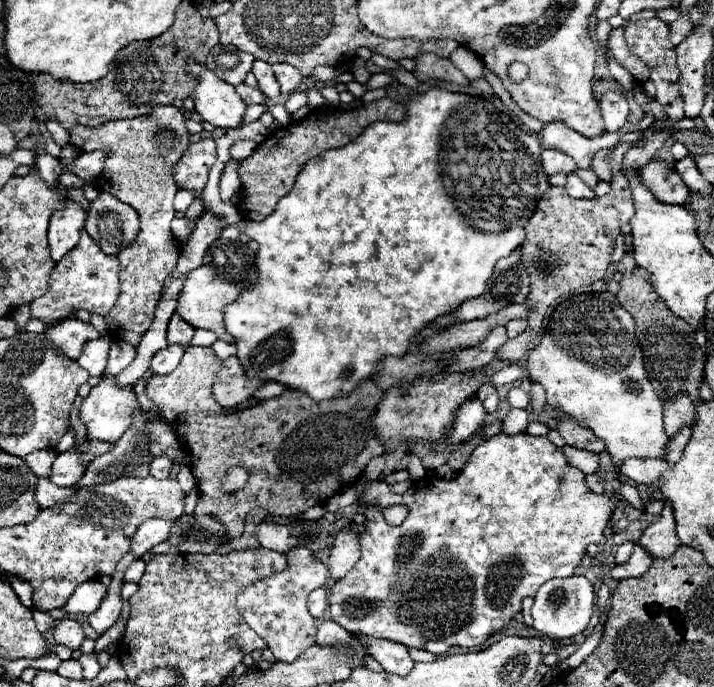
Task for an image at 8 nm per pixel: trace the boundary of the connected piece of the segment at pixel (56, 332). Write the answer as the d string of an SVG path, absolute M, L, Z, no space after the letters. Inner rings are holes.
M67 318L67 320L51 326L45 332L45 336L49 336L49 340L53 340L53 344L57 344L57 348L61 348L61 352L65 352L71 360L75 360L81 354L83 344L99 338L101 332L95 330L95 326L91 322Z

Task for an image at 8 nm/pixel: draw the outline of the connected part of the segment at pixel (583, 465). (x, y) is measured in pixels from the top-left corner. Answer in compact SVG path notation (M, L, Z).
M563 446L563 452L565 452L565 458L571 466L583 470L585 474L591 474L591 472L597 472L599 468L599 458L597 454L591 454L587 450L577 450L573 446Z

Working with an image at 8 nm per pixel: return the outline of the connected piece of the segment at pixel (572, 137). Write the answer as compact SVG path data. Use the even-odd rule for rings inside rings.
M627 122L617 132L603 132L601 136L587 138L583 134L571 132L571 128L567 128L565 124L545 124L545 128L539 134L539 140L543 148L555 148L555 150L569 154L575 160L577 168L585 170L585 168L591 168L593 156L599 150L615 146L621 140L621 136L631 130L633 130L633 124Z

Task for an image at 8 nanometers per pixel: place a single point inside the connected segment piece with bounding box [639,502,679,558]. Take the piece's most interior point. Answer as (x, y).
(659, 538)

